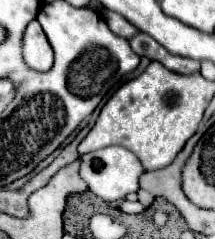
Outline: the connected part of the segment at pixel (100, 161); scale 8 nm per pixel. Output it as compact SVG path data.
M108 146L84 154L80 160L80 176L98 198L116 202L138 190L138 178L144 168L130 150L122 146Z

